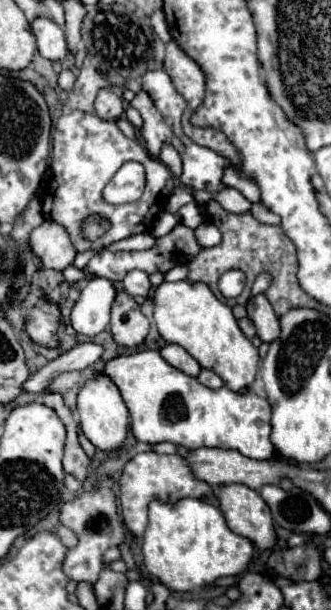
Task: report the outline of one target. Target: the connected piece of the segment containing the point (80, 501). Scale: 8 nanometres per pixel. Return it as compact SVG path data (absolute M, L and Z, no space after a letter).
M103 477L97 481L97 487L93 491L75 495L73 499L65 501L59 507L59 521L65 527L69 527L79 539L77 547L67 553L65 563L63 563L63 571L69 579L87 581L91 585L95 585L95 581L103 569L103 553L109 547L119 547L121 543L125 543L127 539L133 537L125 529L125 525L121 523L119 515L117 515L117 499L115 499L115 491L113 491L113 477Z

